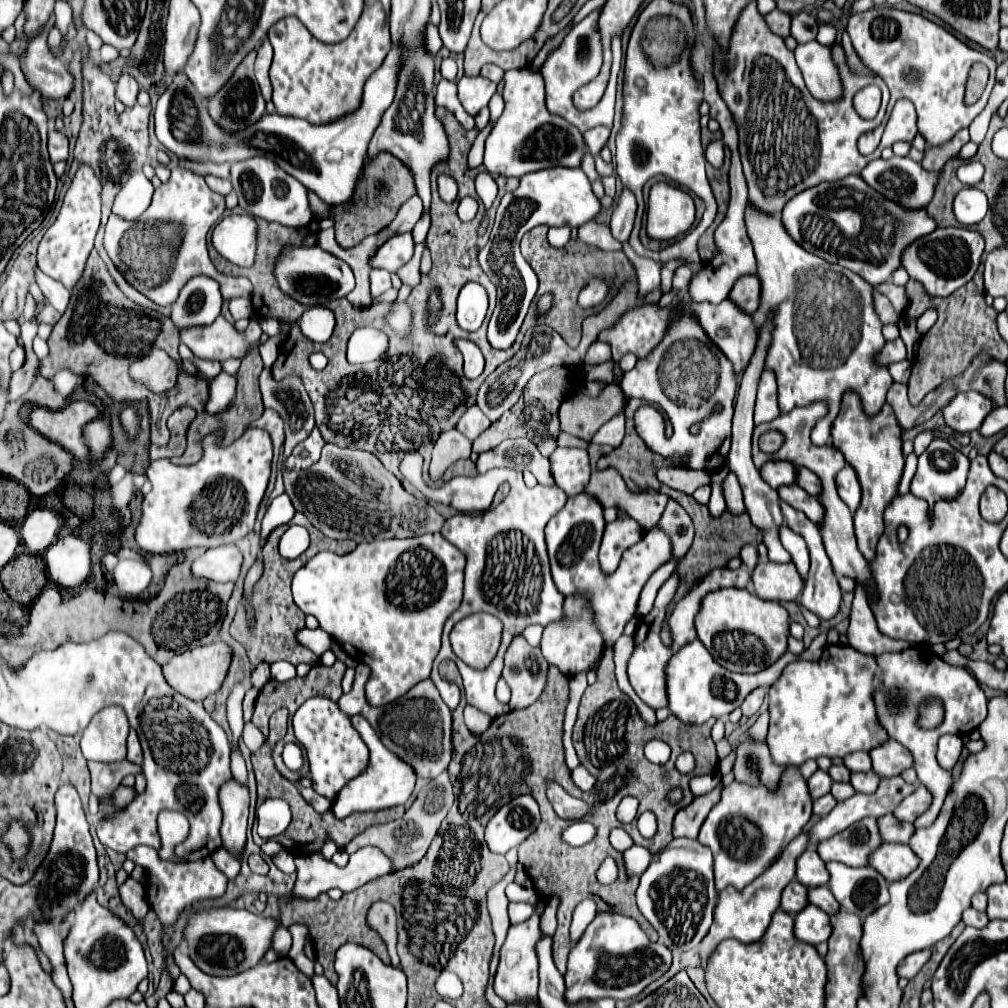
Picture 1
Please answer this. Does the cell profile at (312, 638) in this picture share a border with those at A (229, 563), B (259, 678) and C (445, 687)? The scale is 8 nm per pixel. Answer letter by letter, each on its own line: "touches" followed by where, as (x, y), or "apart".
A: apart
B: apart
C: apart

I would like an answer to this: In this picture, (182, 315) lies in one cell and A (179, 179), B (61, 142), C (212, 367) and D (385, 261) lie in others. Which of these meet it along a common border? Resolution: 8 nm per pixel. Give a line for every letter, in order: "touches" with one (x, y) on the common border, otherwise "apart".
A: touches (202, 275)
B: apart
C: apart
D: apart

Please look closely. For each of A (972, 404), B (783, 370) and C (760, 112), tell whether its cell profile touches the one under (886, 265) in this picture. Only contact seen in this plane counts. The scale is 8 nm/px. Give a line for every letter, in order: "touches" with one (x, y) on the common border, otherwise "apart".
A: apart
B: touches (822, 257)
C: touches (815, 185)

